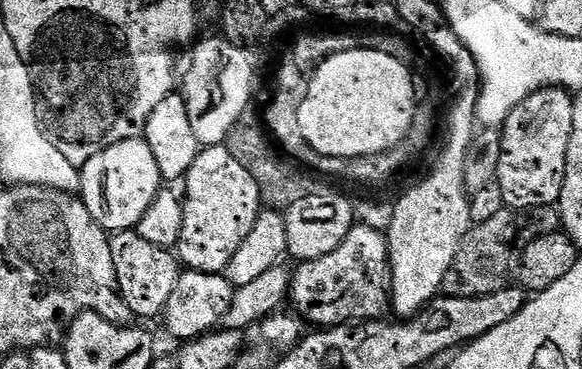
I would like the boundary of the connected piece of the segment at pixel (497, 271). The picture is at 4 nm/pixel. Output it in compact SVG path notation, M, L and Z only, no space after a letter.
M556 206L533 207L532 209L509 209L504 207L493 215L493 219L485 219L480 225L472 224L465 239L461 239L461 247L457 247L457 255L453 259L453 267L443 280L441 290L445 297L480 297L493 295L493 291L512 288L519 276L521 255L533 239L541 235L558 233L561 229L559 211Z

